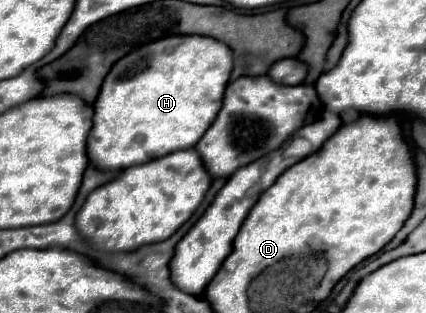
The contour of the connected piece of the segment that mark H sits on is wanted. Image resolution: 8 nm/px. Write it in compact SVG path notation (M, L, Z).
M199 35L165 37L119 59L93 105L93 127L87 137L91 165L101 171L121 171L195 147L221 109L231 67L231 49Z

